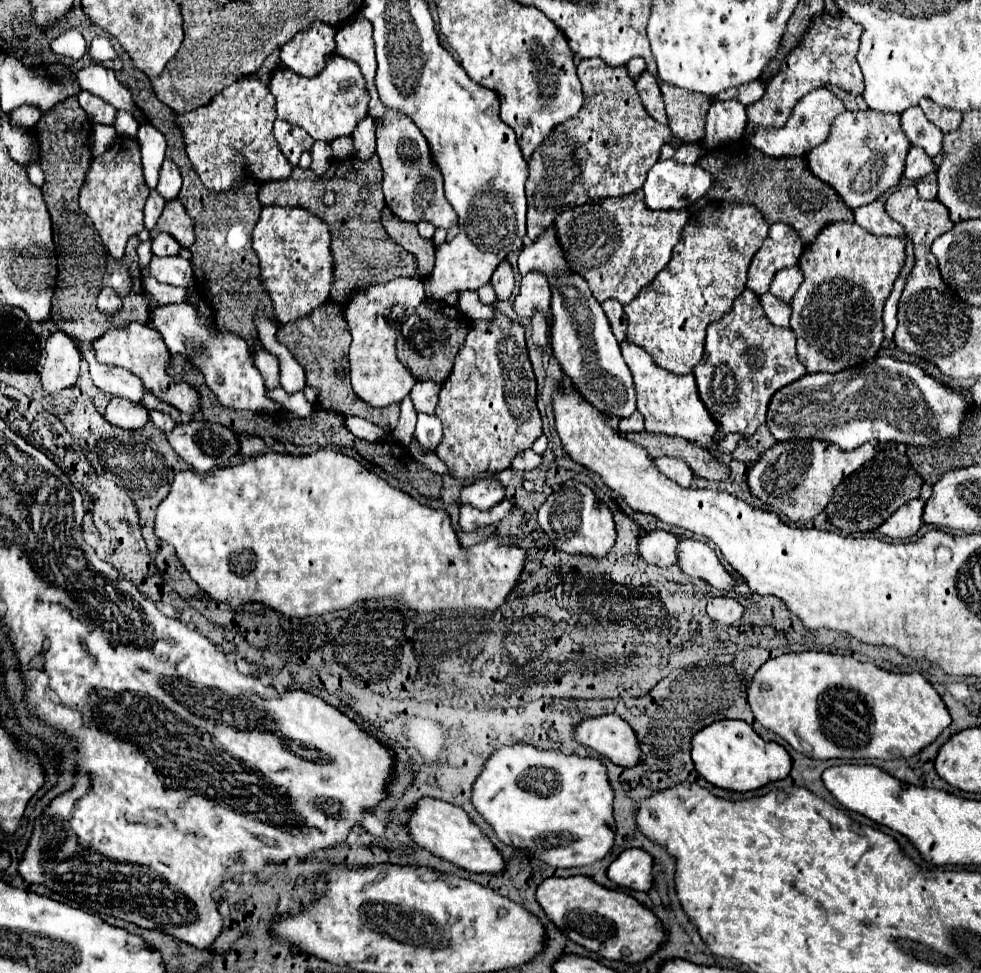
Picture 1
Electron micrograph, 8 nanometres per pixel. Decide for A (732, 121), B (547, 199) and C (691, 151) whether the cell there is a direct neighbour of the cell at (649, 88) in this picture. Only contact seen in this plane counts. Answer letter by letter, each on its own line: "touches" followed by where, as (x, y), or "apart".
A: apart
B: touches (645, 107)
C: apart

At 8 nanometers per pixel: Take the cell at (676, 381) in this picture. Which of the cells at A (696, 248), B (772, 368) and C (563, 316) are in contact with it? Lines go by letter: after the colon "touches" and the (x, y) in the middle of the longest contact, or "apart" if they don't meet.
A: touches (654, 361)
B: touches (705, 406)
C: touches (631, 375)

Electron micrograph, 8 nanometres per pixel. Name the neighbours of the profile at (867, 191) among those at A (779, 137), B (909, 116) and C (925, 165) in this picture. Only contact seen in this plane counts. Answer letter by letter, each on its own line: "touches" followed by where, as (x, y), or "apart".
A: touches (827, 134)
B: touches (903, 130)
C: touches (905, 159)

